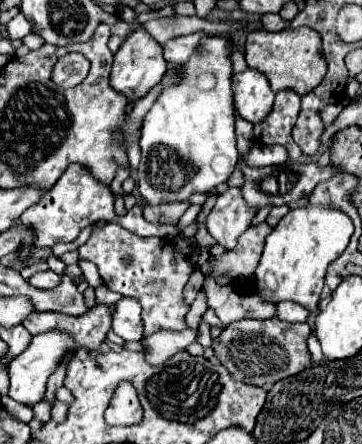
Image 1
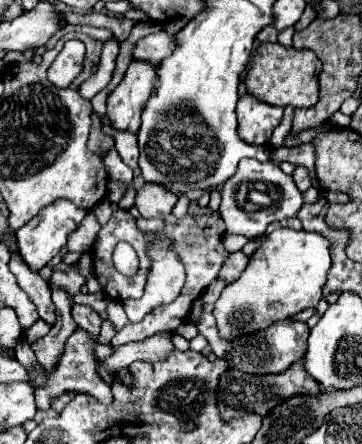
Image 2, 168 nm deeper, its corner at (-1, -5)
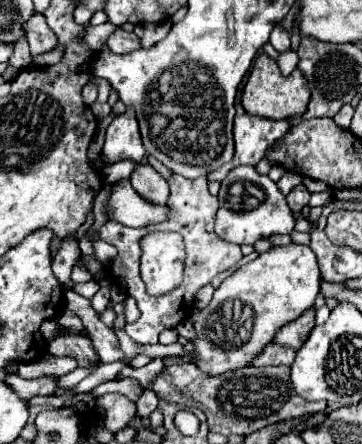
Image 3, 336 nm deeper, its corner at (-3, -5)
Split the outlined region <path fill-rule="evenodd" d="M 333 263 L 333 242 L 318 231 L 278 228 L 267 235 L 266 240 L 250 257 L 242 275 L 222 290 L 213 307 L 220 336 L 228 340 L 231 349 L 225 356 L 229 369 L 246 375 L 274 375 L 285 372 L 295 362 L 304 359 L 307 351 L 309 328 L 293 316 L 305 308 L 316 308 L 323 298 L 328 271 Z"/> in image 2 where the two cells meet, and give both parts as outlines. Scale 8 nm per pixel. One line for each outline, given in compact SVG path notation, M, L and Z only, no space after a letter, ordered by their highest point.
M278 228L250 257L242 275L222 290L213 307L224 340L262 331L270 324L291 318L305 308L316 308L323 298L328 271L333 263L333 242L318 231Z
M293 317L285 318L270 324L265 330L232 338L225 362L229 369L245 372L246 375L274 375L285 372L292 364L304 359L308 338L309 328L306 322L300 322Z

